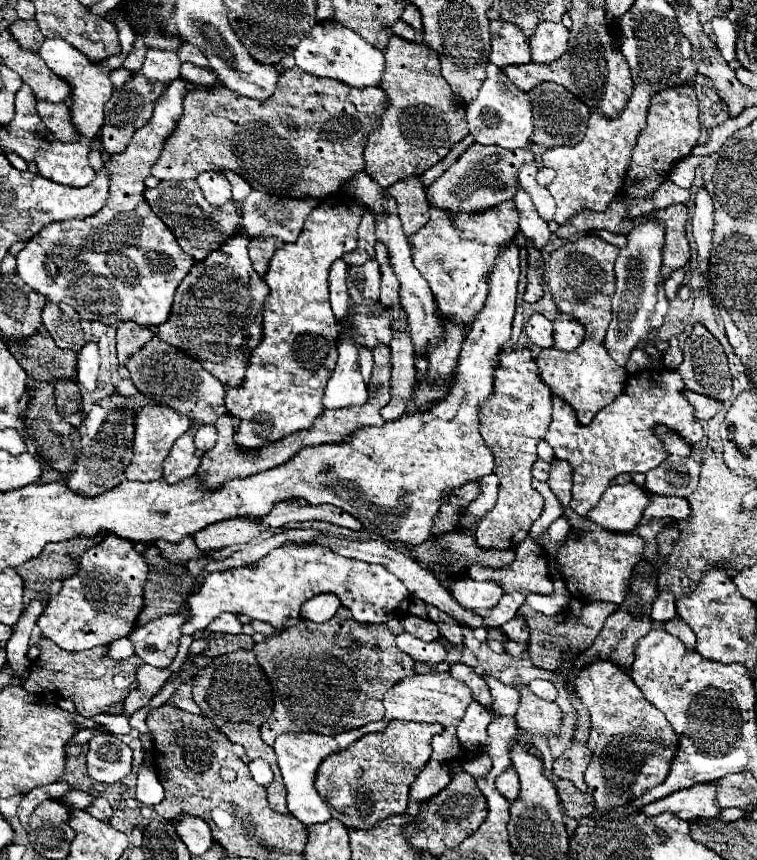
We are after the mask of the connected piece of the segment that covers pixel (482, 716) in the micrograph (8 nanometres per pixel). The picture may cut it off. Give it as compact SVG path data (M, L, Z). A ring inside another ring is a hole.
M473 701L467 707L465 717L461 719L461 723L457 727L457 737L461 739L461 743L467 749L475 751L475 749L479 749L479 747L483 747L487 743L485 729L493 719L495 719L495 715L489 709L485 709L481 703Z

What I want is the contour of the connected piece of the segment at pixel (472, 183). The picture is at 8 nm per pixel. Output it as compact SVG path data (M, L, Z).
M473 143L433 185L427 189L427 199L433 207L439 207L447 213L479 213L491 207L497 207L503 201L511 201L515 197L519 185L519 169L525 163L535 161L529 149L499 149L493 145Z

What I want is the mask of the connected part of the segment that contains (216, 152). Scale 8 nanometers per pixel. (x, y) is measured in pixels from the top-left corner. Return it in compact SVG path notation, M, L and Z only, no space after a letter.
M291 67L285 69L283 77L279 79L277 91L275 95L267 101L267 103L259 103L255 99L247 99L241 95L235 95L235 91L229 91L221 85L213 87L213 89L195 89L191 91L185 101L183 101L183 117L177 123L177 129L173 131L173 135L167 139L159 161L153 165L151 175L157 179L175 179L175 181L185 181L185 179L197 179L199 173L203 171L225 171L231 169L235 173L239 173L251 187L267 191L271 195L279 195L279 197L289 197L289 199L305 199L305 197L315 197L315 199L323 199L331 193L337 193L339 187L343 185L345 179L353 177L353 173L363 171L363 147L369 139L369 133L379 127L383 111L387 109L387 93L381 87L347 87L345 83L335 83L333 79L315 79L315 75L307 75L305 71L301 71L301 67Z

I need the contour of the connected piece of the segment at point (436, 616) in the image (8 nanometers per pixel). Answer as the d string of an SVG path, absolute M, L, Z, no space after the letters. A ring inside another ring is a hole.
M427 605L427 613L429 613L429 619L439 627L439 633L441 637L445 637L449 643L453 645L461 645L463 643L463 633L461 633L461 625L447 613L443 613L441 609L433 607L433 605Z

